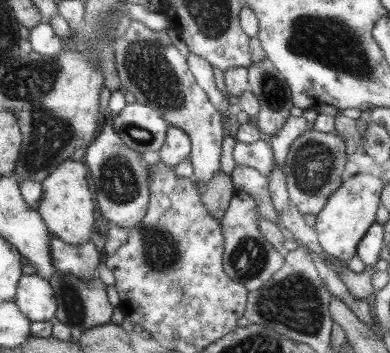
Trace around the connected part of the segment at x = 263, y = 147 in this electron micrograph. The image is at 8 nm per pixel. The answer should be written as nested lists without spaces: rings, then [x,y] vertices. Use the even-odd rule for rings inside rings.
[[[265,137],[251,144],[245,144],[237,140],[233,150],[233,158],[236,165],[255,168],[267,178],[273,170],[274,152]]]

